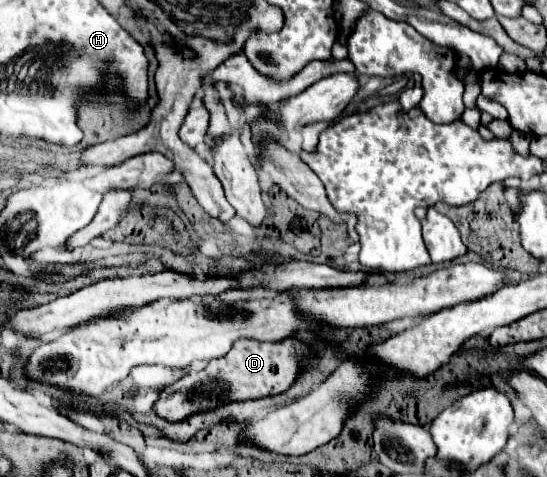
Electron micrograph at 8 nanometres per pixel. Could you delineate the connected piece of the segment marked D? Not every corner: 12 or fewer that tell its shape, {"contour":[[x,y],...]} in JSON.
{"contour":[[238,340],[162,390],[156,412],[180,422],[296,380],[298,340]]}

